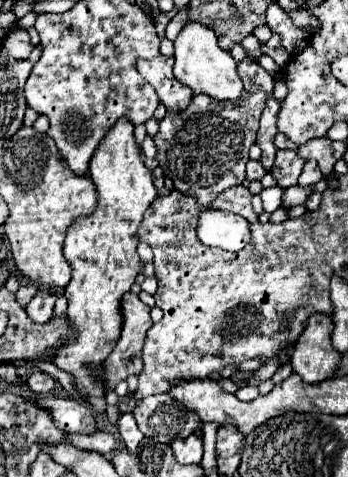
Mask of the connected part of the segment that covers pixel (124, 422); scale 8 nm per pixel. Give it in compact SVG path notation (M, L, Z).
M120 414L118 422L116 422L116 428L118 428L118 432L120 432L120 436L122 436L126 448L128 448L130 452L136 450L138 444L140 444L140 440L144 438L144 434L138 430L138 426L136 426L136 422L134 422L134 416L132 416L132 414Z

